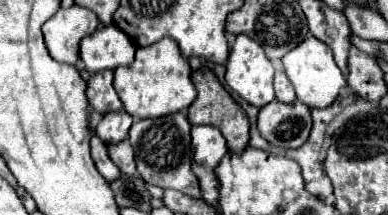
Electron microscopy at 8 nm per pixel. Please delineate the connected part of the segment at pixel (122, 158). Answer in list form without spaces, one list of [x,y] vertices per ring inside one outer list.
[[[121,140],[117,144],[107,144],[107,152],[109,158],[117,164],[117,168],[127,174],[133,176],[135,174],[135,160],[133,160],[133,148],[127,140]]]

